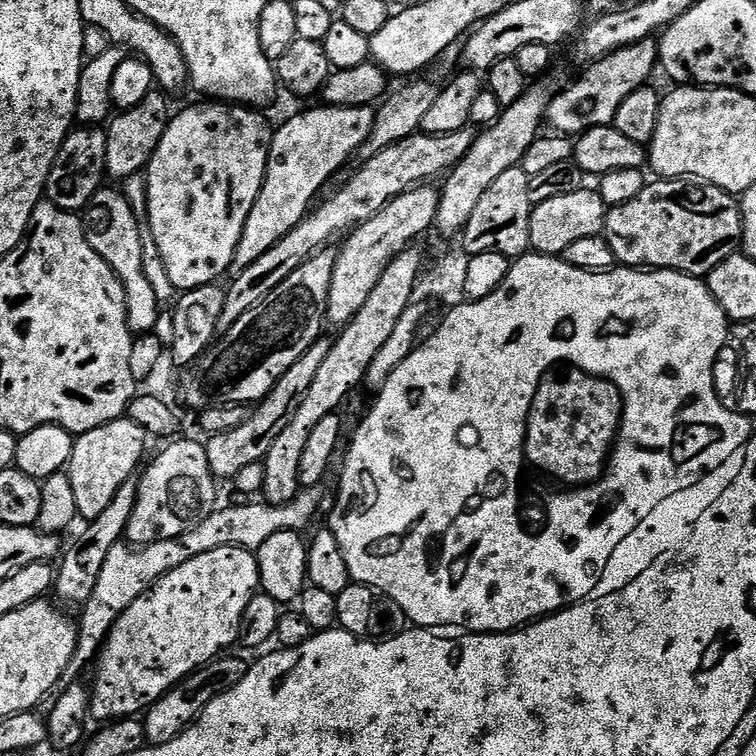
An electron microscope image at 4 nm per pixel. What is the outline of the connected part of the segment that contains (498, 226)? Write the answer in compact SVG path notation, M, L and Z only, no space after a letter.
M518 166L505 170L482 198L478 198L478 207L470 214L470 222L464 228L462 248L473 257L487 252L497 252L509 258L520 258L529 251L530 214L533 204L530 202L530 178Z

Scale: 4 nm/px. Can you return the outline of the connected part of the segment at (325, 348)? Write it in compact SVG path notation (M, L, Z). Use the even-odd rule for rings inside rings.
M331 339L315 340L310 350L306 350L306 354L302 354L302 358L298 358L298 362L294 362L294 366L290 366L290 370L286 370L282 378L278 378L274 390L270 390L270 394L266 394L266 398L249 411L242 426L234 426L234 430L226 430L217 436L207 437L206 458L210 462L213 476L221 481L231 481L238 474L238 470L250 466L253 462L264 461L270 446L274 446L274 442L278 439L278 434L282 434L282 430L290 426L294 414L298 414L298 406L302 398L306 398L306 390L310 390L314 377L317 376L326 354L330 354L331 349Z

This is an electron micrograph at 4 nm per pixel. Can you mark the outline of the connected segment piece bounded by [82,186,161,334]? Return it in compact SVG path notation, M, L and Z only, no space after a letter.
M105 186L90 198L87 208L82 213L84 233L94 246L94 250L114 270L114 274L122 282L126 302L128 303L128 329L133 334L153 333L155 322L161 313L159 307L140 308L143 304L155 305L157 303L150 282L143 273L143 240L146 237L142 231L141 221L136 219L134 210L130 206L127 195L123 191L115 192L111 186Z

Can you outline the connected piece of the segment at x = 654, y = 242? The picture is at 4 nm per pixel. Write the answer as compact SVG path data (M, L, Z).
M656 178L653 181L653 184L652 181L645 183L638 198L630 198L630 202L609 207L608 217L604 219L602 235L623 267L685 272L687 276L704 278L714 270L714 266L718 266L718 262L722 262L727 256L737 255L741 247L742 214L737 197L733 193L723 192L712 184L689 182L684 178Z

